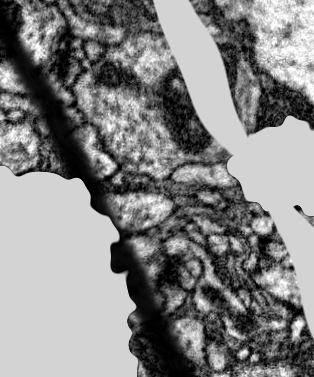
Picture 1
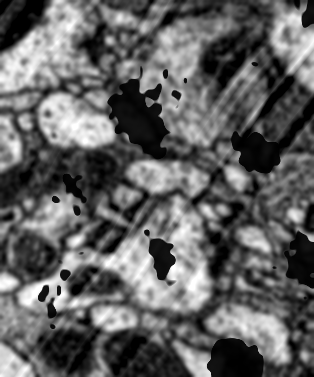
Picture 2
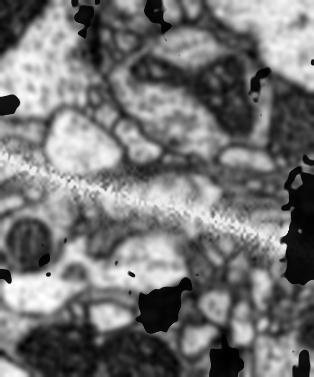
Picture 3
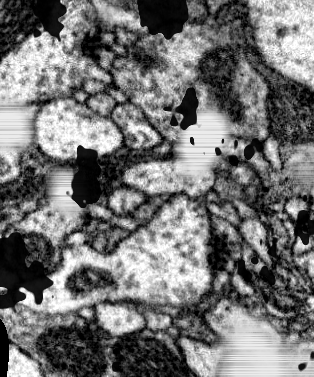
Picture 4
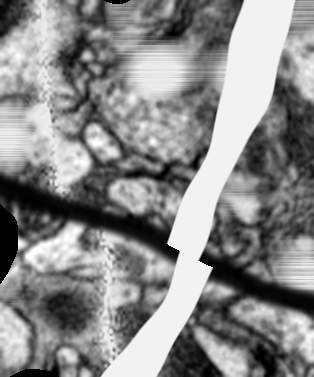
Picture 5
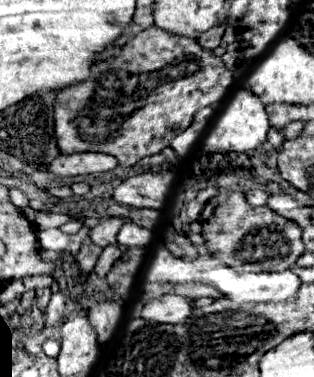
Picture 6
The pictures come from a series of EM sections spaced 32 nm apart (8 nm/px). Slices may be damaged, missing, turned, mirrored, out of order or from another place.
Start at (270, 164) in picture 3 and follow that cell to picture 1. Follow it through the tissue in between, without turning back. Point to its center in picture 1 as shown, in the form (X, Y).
(215, 175)

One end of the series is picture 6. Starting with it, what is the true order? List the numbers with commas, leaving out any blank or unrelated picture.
6, 3, 1, 4, 2, 5

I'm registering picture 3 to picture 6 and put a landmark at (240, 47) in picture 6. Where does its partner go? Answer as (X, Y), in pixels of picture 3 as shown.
(92, 46)

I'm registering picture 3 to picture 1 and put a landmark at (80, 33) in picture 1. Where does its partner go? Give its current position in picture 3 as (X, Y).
(112, 24)

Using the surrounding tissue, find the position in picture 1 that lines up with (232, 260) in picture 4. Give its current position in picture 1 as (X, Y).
(194, 276)

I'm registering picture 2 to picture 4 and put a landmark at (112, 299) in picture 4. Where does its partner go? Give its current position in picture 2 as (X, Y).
(110, 299)

